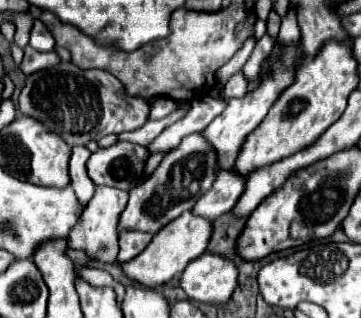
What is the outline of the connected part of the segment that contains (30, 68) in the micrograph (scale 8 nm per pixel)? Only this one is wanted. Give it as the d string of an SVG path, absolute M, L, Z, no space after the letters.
M30 45L24 49L24 59L20 63L20 69L24 71L24 75L32 75L36 71L42 71L42 69L50 69L58 63L58 55L54 51L46 51L46 53L40 53L40 51L34 51Z

